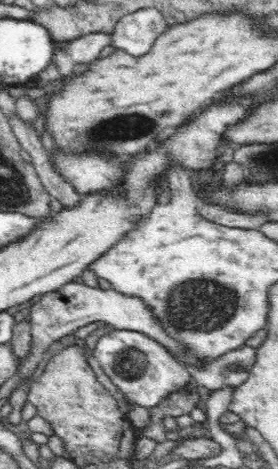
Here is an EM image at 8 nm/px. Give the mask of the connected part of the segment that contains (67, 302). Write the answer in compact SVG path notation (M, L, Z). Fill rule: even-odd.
M68 283L57 291L42 294L40 300L36 300L31 308L30 324L32 324L32 343L30 351L24 361L19 362L19 379L23 387L34 379L34 373L40 369L44 363L48 351L54 343L61 342L62 337L76 333L78 329L86 327L89 323L95 321L105 321L110 328L114 329L131 329L151 338L156 339L160 345L170 348L180 357L184 358L190 365L207 365L209 362L196 362L192 355L188 354L184 347L180 346L175 338L163 329L163 326L152 315L150 309L139 297L128 297L127 294L121 294L115 290L109 289L103 291L99 288L92 288L80 283Z

